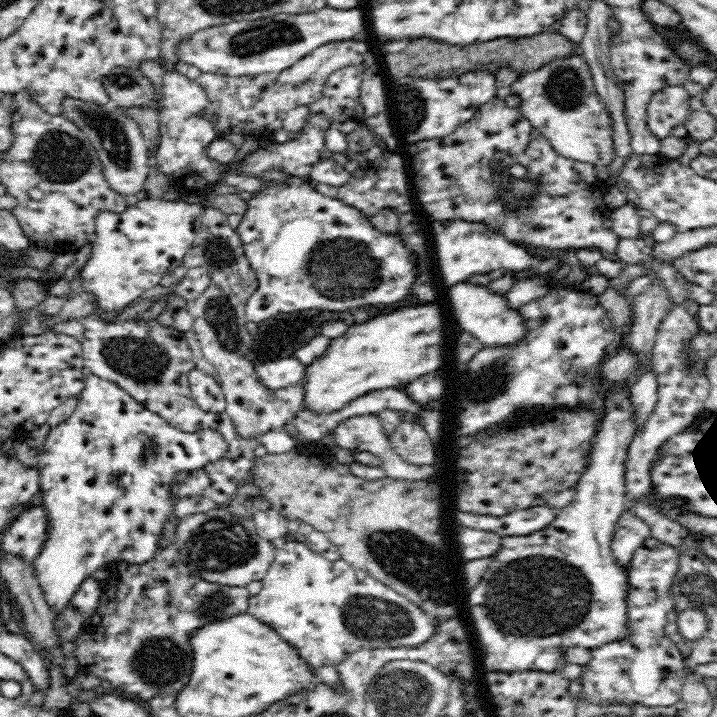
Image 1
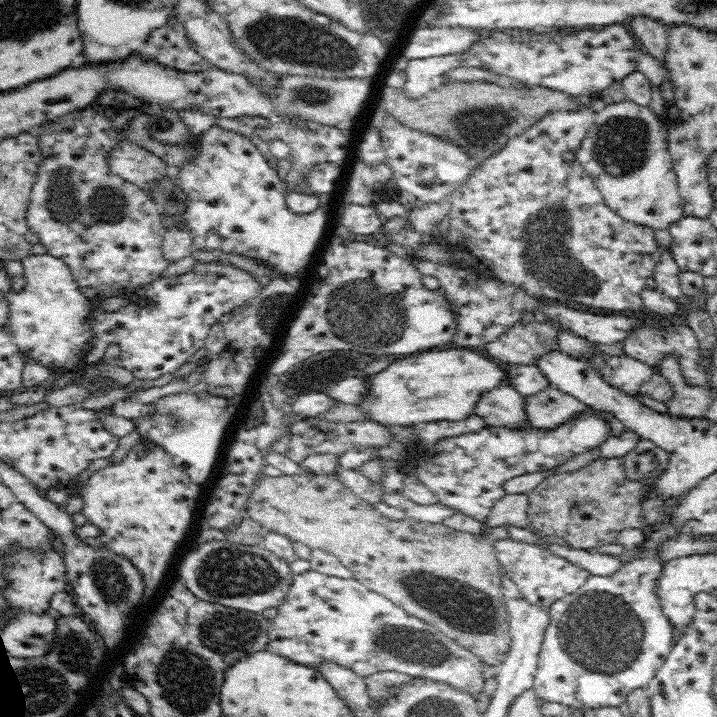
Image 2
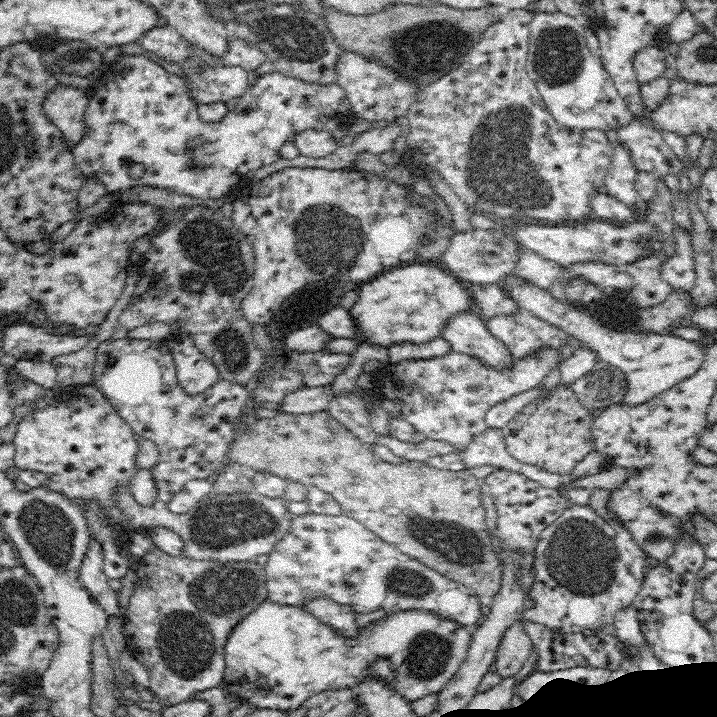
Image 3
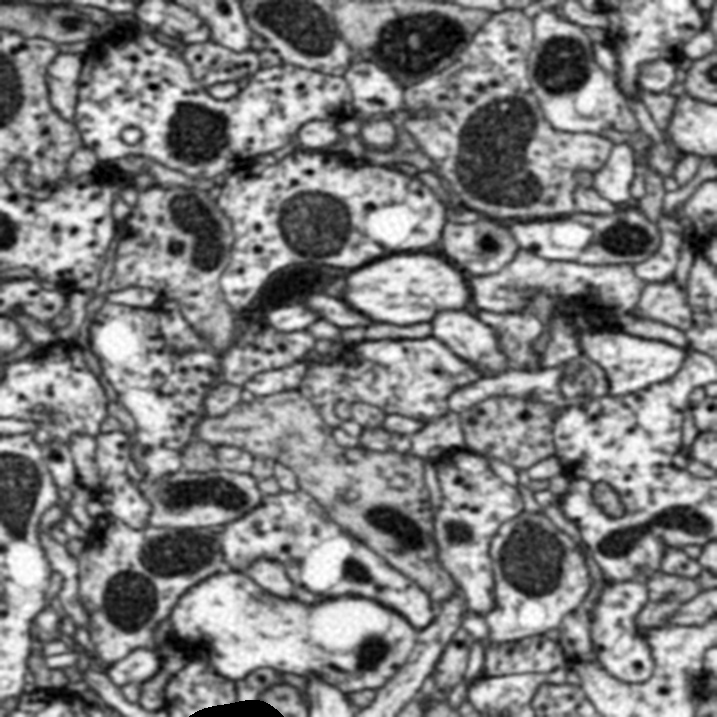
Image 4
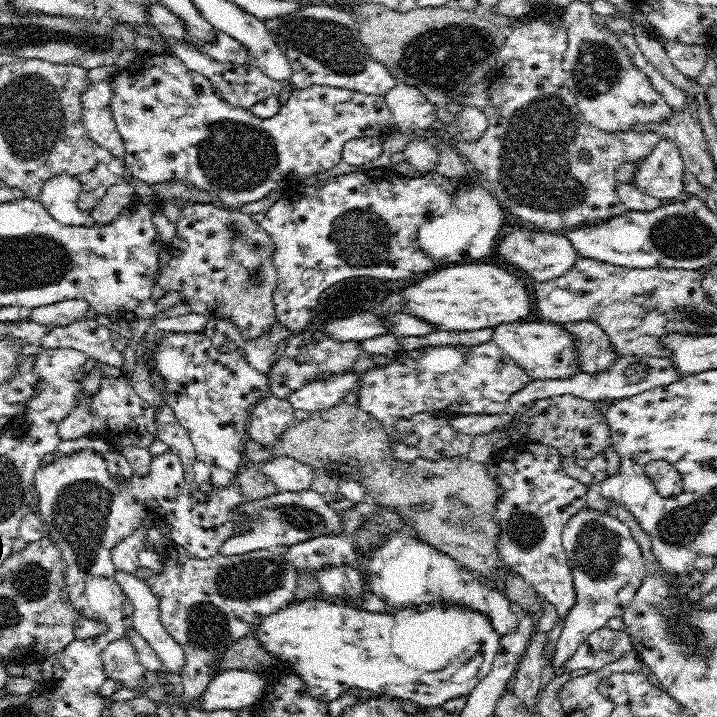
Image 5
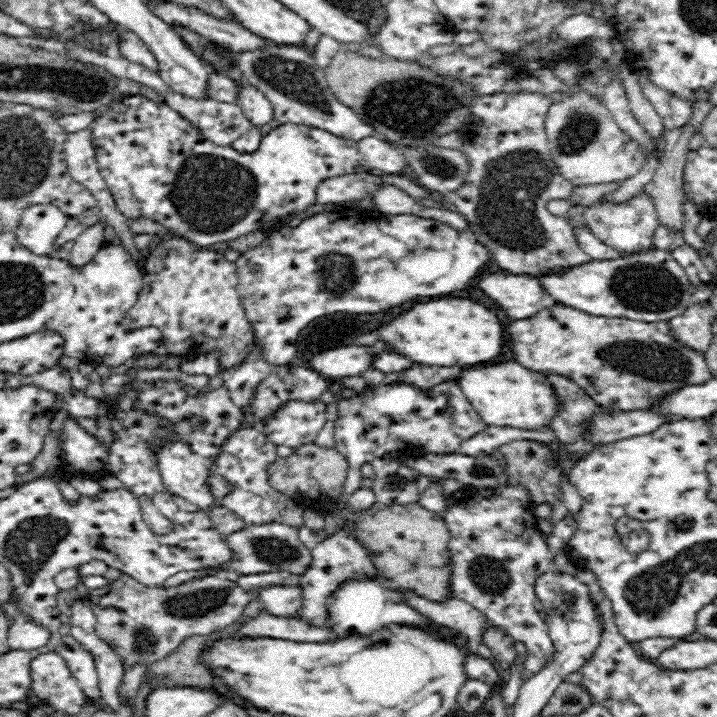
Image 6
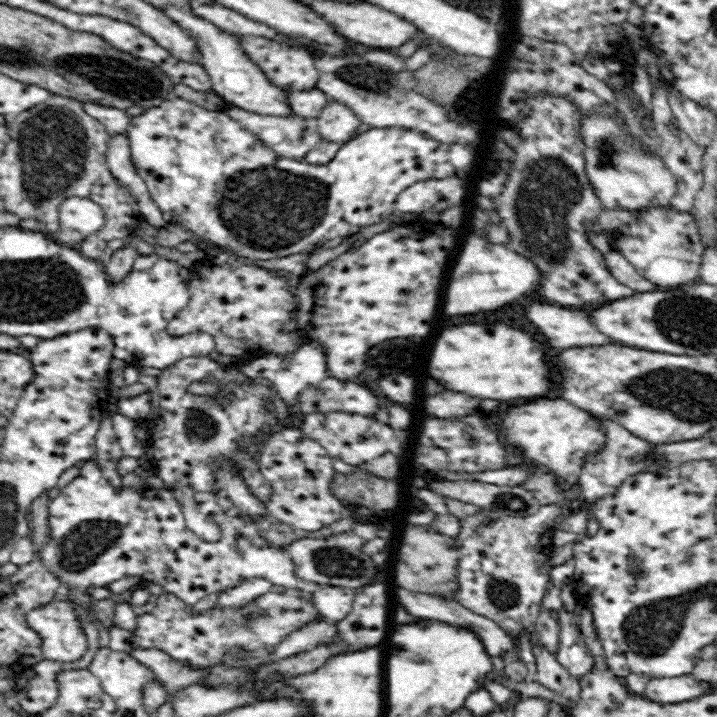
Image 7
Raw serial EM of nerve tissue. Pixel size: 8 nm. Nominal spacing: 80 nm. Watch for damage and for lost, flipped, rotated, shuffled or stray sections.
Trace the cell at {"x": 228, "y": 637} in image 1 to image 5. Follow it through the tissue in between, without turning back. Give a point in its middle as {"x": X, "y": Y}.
{"x": 435, "y": 654}

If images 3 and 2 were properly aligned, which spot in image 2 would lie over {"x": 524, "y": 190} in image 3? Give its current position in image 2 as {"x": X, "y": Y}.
{"x": 572, "y": 279}

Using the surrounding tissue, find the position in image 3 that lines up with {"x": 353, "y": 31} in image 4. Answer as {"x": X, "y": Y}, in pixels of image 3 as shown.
{"x": 347, "y": 40}

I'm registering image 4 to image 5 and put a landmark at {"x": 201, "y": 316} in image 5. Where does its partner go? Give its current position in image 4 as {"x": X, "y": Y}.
{"x": 151, "y": 295}

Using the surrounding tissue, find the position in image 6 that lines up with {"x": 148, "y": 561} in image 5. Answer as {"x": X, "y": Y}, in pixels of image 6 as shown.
{"x": 93, "y": 582}

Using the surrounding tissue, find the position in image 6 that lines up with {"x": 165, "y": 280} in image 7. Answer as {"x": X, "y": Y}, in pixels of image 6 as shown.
{"x": 120, "y": 273}

